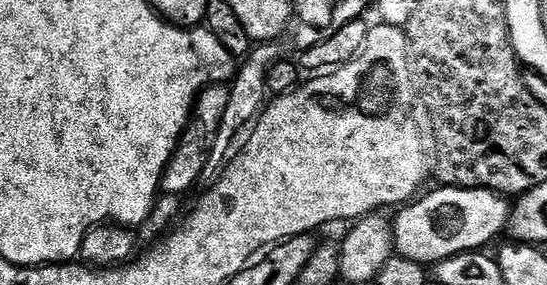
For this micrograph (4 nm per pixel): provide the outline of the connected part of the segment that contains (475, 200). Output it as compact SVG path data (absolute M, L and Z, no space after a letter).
M440 185L435 189L437 191L429 195L421 194L415 201L409 202L403 208L405 211L397 217L396 229L394 225L394 251L396 249L395 254L399 258L421 265L435 265L451 255L461 255L464 251L481 248L492 229L507 226L510 203L505 196L474 187Z

